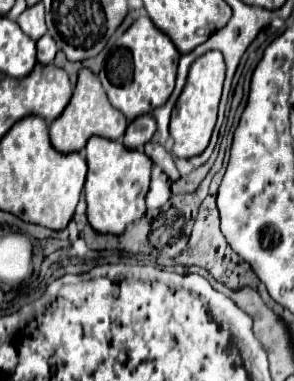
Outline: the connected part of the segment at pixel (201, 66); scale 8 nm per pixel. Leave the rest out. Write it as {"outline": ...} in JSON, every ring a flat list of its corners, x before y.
{"outline":[[217,50,205,52,191,64,187,84,173,108,171,126,169,126,173,142,175,142,173,154,177,158,193,158,207,148,211,132,217,122,217,108,219,108,219,100,223,92,223,82,225,82,225,60,221,52]]}

